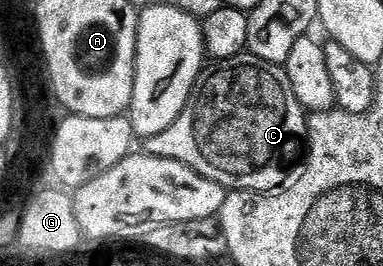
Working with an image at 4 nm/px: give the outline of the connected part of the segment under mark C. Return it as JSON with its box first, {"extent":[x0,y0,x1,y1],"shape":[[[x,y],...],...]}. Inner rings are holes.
{"extent":[145,58,308,192],"shape":[[[260,58],[243,61],[224,65],[224,70],[204,69],[199,75],[195,93],[187,101],[181,116],[177,116],[177,120],[173,120],[173,124],[165,128],[165,132],[146,139],[145,150],[157,158],[172,158],[193,168],[198,174],[205,176],[205,180],[213,180],[228,192],[275,192],[292,181],[296,173],[295,161],[298,158],[300,161],[308,149],[308,115],[297,100],[293,84],[282,65],[263,62]]]}

